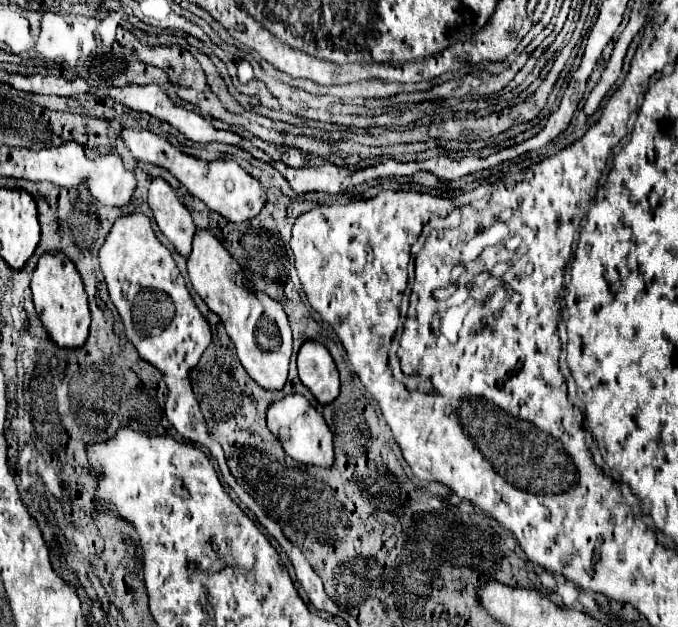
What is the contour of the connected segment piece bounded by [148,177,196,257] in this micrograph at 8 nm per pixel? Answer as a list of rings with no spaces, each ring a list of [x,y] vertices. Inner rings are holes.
[[[156,177],[152,181],[148,189],[148,205],[154,213],[160,231],[174,245],[174,249],[186,257],[190,253],[196,225],[186,205],[180,203],[176,191],[162,177]]]

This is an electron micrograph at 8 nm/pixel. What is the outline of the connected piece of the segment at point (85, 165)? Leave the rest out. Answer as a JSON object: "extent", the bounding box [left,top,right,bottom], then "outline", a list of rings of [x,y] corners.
{"extent":[2,141,136,205],"outline":[[[68,141],[58,147],[48,147],[40,151],[32,151],[26,147],[6,147],[4,145],[4,161],[2,161],[2,175],[28,179],[28,181],[50,181],[60,187],[76,187],[82,181],[88,181],[90,193],[100,199],[104,205],[126,205],[132,199],[132,191],[136,187],[134,173],[124,169],[123,160],[115,148],[106,152],[104,157],[88,159],[84,147],[76,141]]]}

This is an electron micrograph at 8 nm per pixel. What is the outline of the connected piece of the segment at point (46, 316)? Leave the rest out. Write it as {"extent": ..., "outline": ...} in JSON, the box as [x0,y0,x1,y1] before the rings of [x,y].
{"extent":[32,253,90,347],"outline":[[[48,253],[38,259],[36,271],[32,275],[32,295],[36,311],[46,325],[52,341],[58,347],[82,347],[88,337],[90,327],[90,307],[88,295],[84,291],[82,277],[72,263],[72,259],[64,253]]]}

